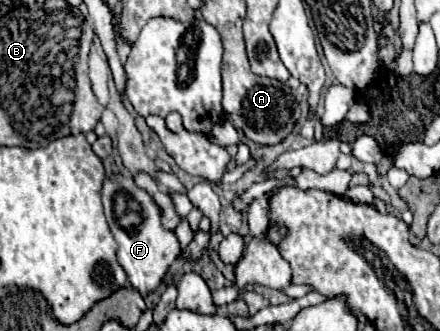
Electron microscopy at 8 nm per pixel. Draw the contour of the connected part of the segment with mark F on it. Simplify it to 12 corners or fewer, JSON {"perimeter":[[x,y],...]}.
{"perimeter":[[132,175],[104,179],[118,263],[142,295],[180,255]]}

